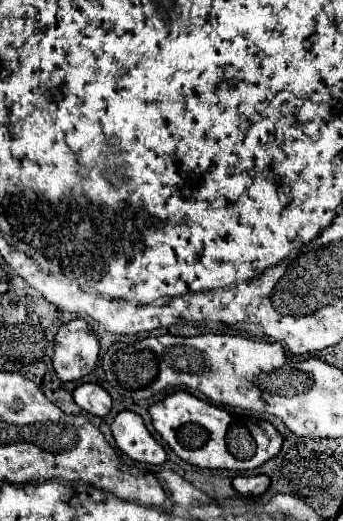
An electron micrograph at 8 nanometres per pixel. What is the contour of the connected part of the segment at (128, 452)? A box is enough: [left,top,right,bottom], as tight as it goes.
[111,412,165,466]

